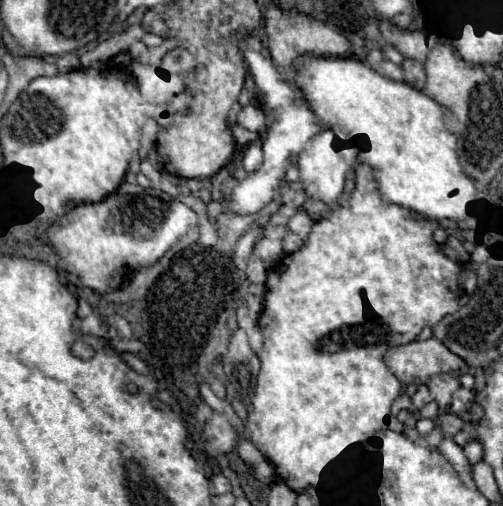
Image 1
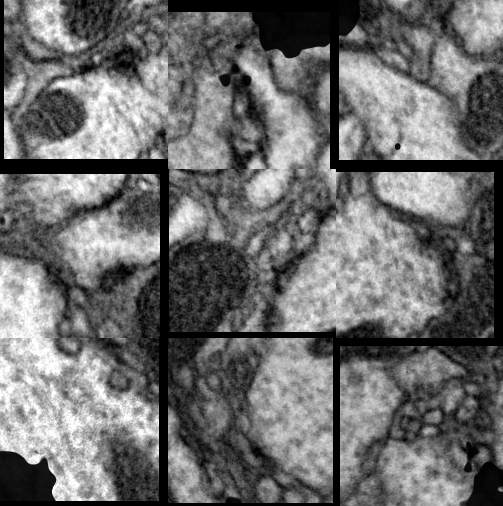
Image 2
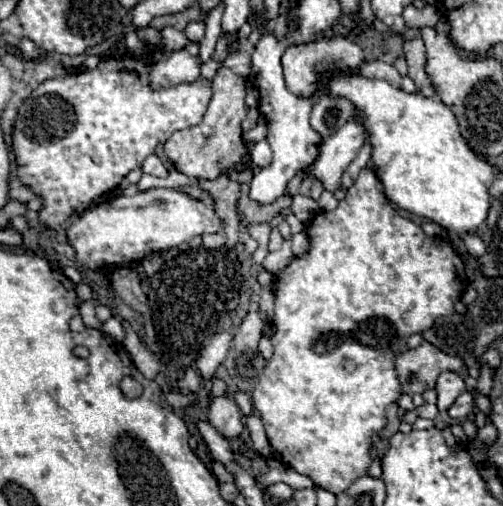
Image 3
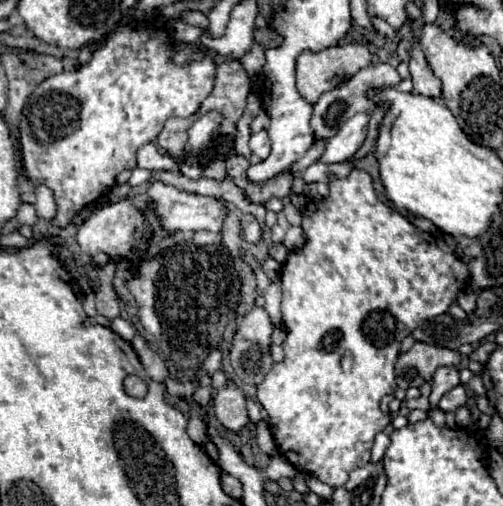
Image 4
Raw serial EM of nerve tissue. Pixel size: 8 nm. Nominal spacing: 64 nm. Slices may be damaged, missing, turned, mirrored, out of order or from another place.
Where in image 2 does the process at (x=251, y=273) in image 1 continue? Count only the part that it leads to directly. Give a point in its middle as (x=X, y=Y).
(x=265, y=262)

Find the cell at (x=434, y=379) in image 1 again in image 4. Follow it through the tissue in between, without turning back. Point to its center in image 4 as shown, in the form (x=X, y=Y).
(x=445, y=378)

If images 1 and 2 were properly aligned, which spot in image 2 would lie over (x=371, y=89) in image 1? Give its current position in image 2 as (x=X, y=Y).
(x=381, y=79)

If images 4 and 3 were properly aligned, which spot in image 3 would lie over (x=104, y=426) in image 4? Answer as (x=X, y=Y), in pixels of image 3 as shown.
(x=98, y=426)

